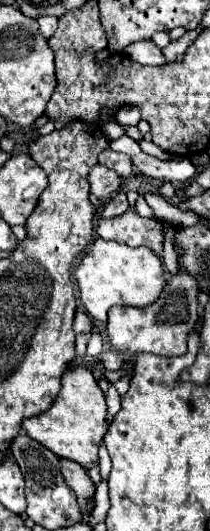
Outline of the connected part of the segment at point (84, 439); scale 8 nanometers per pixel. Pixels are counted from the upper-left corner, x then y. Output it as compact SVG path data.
M78 365L78 367L70 367L62 375L62 389L60 389L58 397L54 399L52 407L42 415L36 415L36 417L30 417L28 421L24 421L22 429L26 431L26 435L36 439L40 445L48 447L58 457L76 461L86 471L90 471L98 463L100 441L108 429L106 411L108 411L106 399L104 399L102 389L98 387L94 375L90 373L90 369Z

